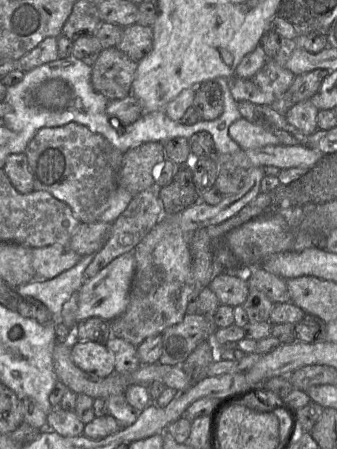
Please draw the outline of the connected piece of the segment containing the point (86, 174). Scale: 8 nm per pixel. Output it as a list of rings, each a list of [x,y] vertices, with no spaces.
[[[77,123],[40,129],[24,152],[33,176],[34,190],[48,192],[66,203],[81,223],[99,222],[101,207],[117,186],[117,171],[109,163],[110,148],[114,147],[104,136],[93,133],[87,127]]]

